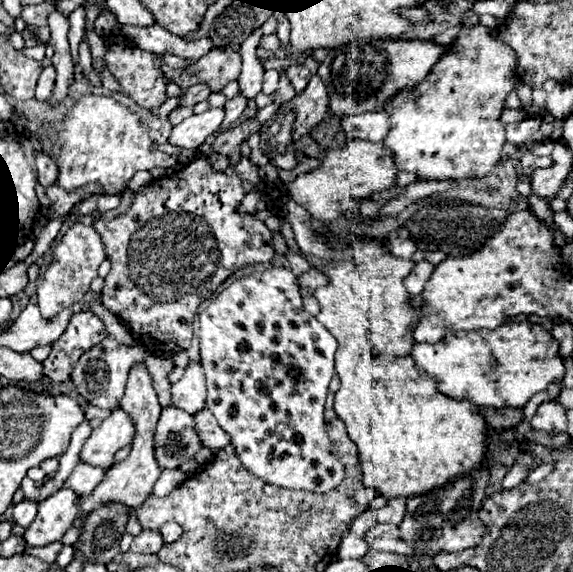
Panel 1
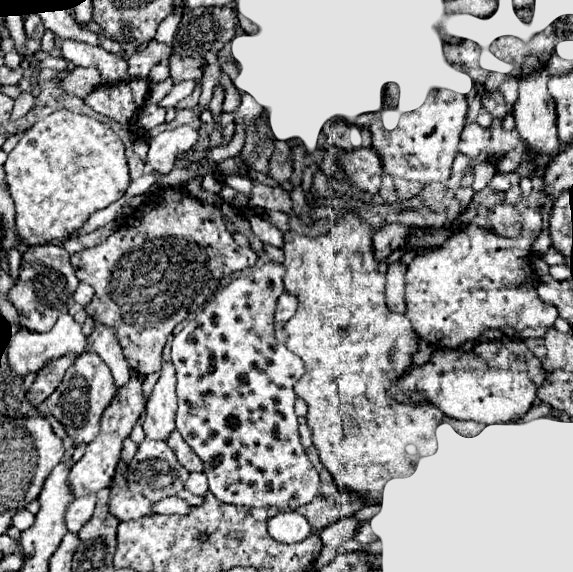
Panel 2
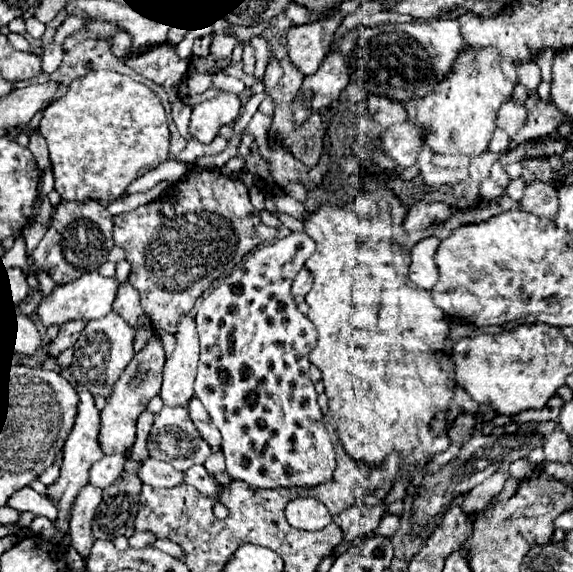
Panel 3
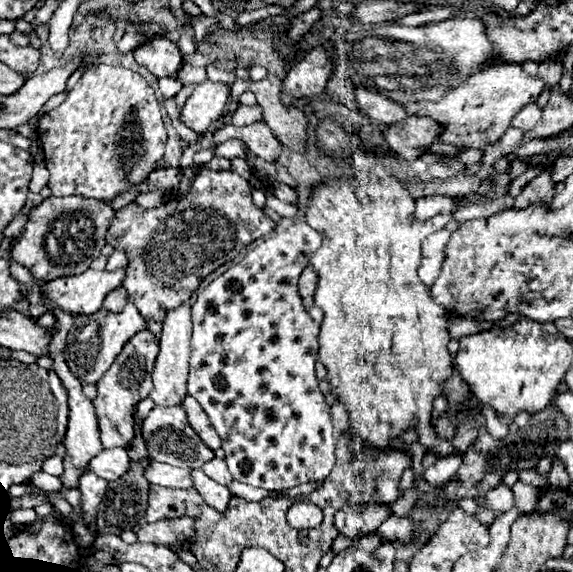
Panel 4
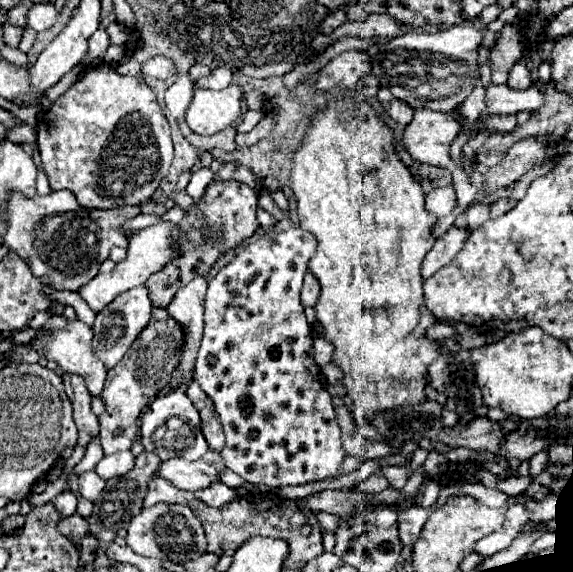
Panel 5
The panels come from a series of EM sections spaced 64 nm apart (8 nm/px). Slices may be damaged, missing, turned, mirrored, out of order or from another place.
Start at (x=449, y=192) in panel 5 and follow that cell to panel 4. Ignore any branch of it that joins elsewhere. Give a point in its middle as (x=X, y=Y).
(x=428, y=207)

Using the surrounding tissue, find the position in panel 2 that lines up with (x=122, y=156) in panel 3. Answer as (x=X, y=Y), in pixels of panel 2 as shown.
(x=81, y=191)

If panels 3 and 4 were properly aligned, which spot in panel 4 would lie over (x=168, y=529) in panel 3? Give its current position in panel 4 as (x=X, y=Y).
(x=175, y=530)

